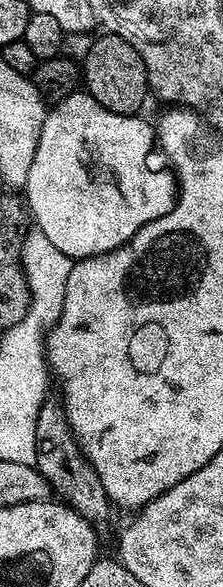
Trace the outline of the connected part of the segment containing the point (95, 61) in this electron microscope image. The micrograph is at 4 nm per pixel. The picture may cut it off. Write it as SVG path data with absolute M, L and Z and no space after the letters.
M115 33L101 36L93 38L91 50L80 65L85 92L90 93L92 99L96 99L96 103L100 103L100 107L106 107L108 111L137 114L141 110L138 108L145 103L146 97L148 98L144 59L140 59L132 43L120 39Z

